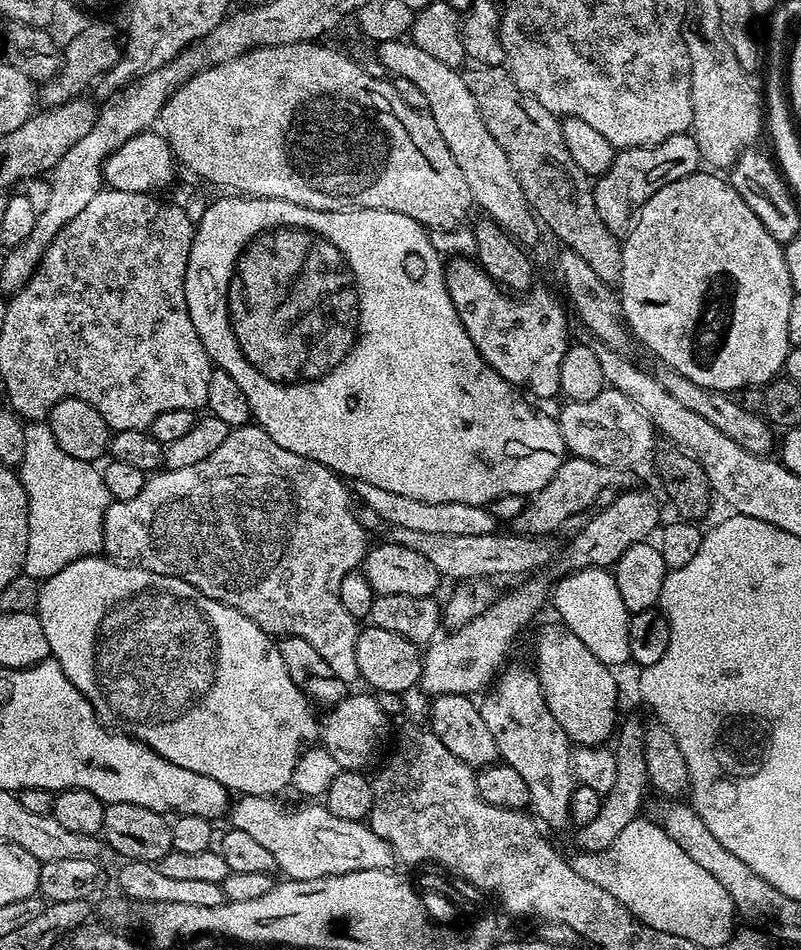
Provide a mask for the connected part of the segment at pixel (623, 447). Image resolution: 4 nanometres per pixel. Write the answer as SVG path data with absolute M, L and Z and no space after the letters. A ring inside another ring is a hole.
M605 387L598 398L590 398L590 402L568 402L565 405L558 415L558 423L565 449L573 456L628 470L631 464L642 463L651 454L652 443L658 440L648 415L616 388Z

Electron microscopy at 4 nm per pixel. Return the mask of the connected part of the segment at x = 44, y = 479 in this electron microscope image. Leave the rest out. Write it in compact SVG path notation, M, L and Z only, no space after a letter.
M46 422L25 423L26 450L18 475L28 499L28 541L23 575L41 582L70 562L97 555L104 546L104 515L110 503L104 473L95 463L70 458Z

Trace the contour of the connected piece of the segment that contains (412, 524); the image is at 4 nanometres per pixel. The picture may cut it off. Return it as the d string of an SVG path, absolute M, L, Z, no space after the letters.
M355 480L350 486L353 497L363 504L379 518L386 522L385 525L406 530L415 530L419 533L426 534L460 534L460 535L475 535L475 534L492 534L497 531L498 521L493 518L491 509L484 506L468 504L468 503L426 503L421 500L408 498L405 495L394 494L393 491L384 490L382 487L374 486L373 483L364 480Z

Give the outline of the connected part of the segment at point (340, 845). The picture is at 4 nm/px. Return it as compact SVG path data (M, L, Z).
M245 796L231 805L231 827L252 835L270 854L274 854L277 869L289 880L309 880L323 876L350 874L358 870L393 867L394 853L367 823L334 818L323 803L304 804L297 812L276 808L276 800L267 796Z

